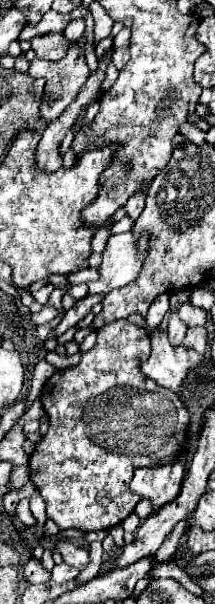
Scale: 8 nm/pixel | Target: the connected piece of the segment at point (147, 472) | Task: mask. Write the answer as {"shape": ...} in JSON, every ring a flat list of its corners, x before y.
{"shape":[[181,456,173,466,165,464,153,468,137,468,131,480,131,492,147,498,153,506,153,512,157,512,167,502,173,502,179,496,183,474,185,456]]}

